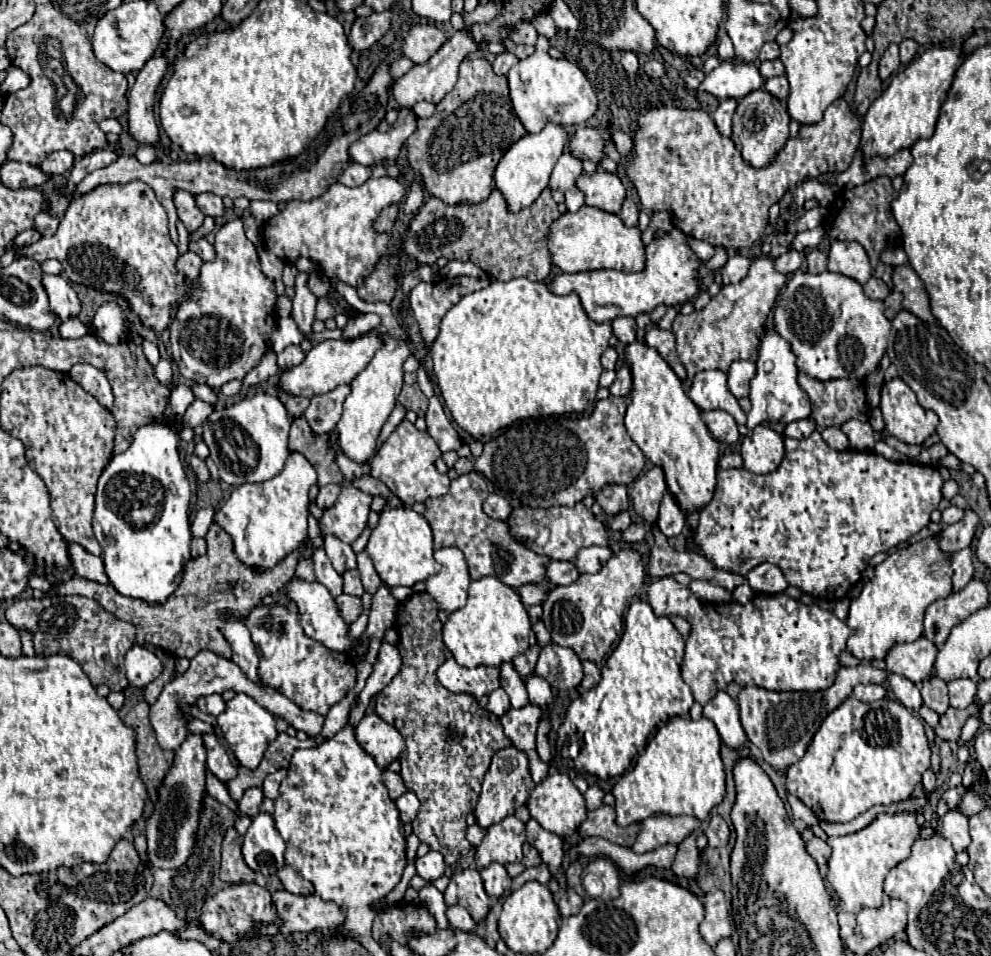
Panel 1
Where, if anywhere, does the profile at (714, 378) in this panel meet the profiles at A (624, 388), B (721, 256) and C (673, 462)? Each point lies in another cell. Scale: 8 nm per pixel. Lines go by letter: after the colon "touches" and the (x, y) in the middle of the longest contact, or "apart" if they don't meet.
A: apart
B: apart
C: touches (692, 400)

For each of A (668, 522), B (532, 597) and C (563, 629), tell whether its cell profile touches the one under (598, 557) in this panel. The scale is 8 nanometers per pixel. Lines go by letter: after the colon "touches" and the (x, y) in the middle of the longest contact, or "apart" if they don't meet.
A: apart
B: apart
C: touches (599, 568)

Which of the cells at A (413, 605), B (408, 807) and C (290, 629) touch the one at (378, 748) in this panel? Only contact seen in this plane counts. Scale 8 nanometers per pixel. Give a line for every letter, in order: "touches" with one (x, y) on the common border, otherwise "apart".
A: touches (396, 730)
B: apart
C: apart

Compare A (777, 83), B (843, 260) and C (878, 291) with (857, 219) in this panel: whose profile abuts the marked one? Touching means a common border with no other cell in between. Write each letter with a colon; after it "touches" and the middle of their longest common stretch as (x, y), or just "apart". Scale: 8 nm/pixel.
A: apart
B: touches (862, 246)
C: touches (882, 280)

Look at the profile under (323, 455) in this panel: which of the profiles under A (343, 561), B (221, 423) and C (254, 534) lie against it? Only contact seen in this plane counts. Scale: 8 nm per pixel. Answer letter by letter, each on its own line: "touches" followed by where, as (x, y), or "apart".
A: apart
B: touches (288, 437)
C: touches (308, 462)

